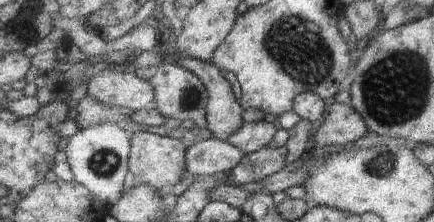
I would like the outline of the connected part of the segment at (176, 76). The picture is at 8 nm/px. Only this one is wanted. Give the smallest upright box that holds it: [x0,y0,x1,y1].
[136,64,209,129]

